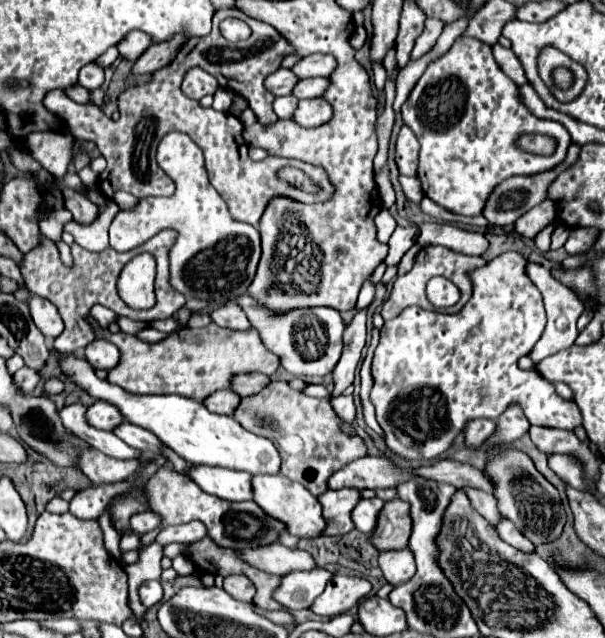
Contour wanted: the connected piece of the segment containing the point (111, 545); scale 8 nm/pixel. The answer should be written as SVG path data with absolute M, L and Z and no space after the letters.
M108 505L106 509L104 509L104 513L101 514L98 521L103 530L104 535L104 545L106 550L114 557L114 559L119 558L119 542L120 542L120 534L118 532L114 532L114 528L112 528L110 522L110 509L112 509L112 505Z

